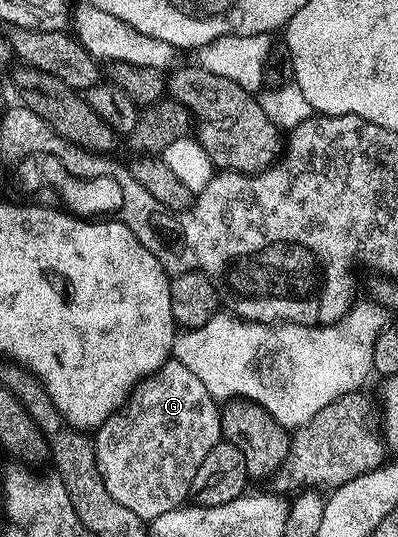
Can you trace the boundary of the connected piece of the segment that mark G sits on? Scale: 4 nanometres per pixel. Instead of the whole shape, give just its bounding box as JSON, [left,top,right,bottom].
[94,358,221,521]

